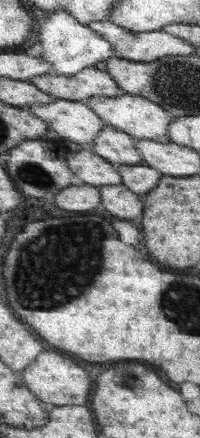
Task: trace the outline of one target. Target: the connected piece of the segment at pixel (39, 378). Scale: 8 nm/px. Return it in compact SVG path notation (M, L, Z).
M42 351L42 354L20 372L21 378L25 380L30 392L42 401L60 406L88 405L88 397L92 393L92 381L88 373L76 365L72 359L56 353L56 351Z

